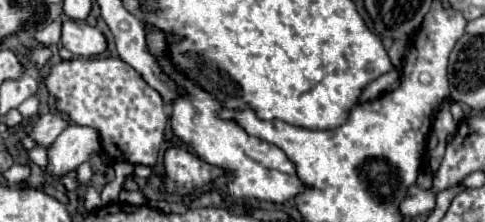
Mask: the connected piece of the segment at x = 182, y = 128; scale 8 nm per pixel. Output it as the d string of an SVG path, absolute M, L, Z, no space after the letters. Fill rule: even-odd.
M147 30L147 46L149 52L157 58L157 62L163 66L163 70L167 74L171 74L183 88L187 88L191 92L189 98L179 98L173 102L173 112L171 112L171 126L177 138L181 138L183 142L187 142L189 146L193 146L193 150L209 164L221 166L231 170L231 182L229 182L229 194L235 198L257 198L257 200L265 200L265 202L275 202L275 204L283 204L285 200L293 198L295 194L299 194L303 190L303 184L299 182L299 178L295 176L295 166L289 162L289 158L285 156L285 152L261 138L249 136L239 124L235 122L225 122L217 116L217 110L221 108L221 104L217 100L213 100L203 88L191 84L185 76L177 74L171 64L169 58L165 56L167 50L167 40L165 34L159 30Z

